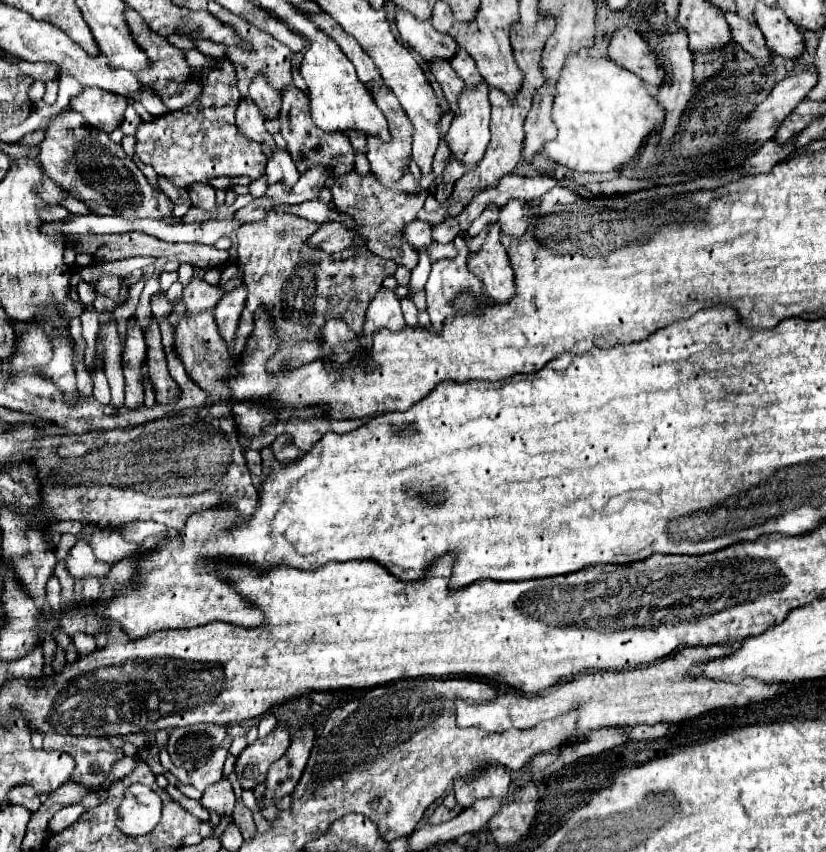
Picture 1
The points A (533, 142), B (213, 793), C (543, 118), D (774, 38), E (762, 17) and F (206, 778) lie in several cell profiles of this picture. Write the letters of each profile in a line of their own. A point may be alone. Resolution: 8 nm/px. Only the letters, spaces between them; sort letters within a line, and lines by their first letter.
A C
B
D E
F

